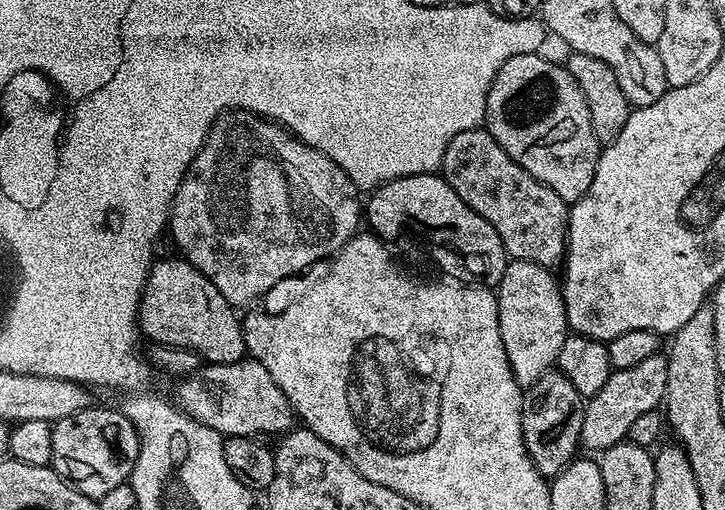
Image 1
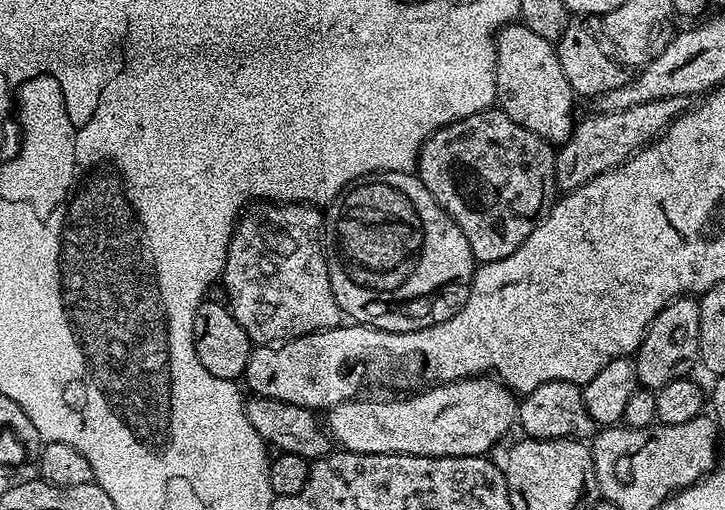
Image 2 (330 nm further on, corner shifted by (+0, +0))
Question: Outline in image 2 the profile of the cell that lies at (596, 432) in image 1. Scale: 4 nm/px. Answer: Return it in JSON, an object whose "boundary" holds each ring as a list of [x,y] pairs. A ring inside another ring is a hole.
{"boundary":[[[692,296],[672,300],[650,322],[644,340],[634,353],[637,381],[653,390],[689,375],[700,359],[700,302]]]}

